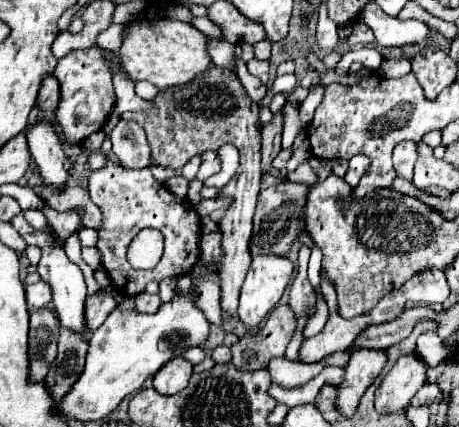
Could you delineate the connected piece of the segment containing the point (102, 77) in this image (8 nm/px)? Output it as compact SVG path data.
M92 46L78 52L68 52L62 60L58 60L54 76L60 80L60 86L62 86L60 88L62 98L56 110L56 122L60 124L62 134L68 142L80 144L84 138L88 138L92 132L104 126L116 102L110 66L102 58L102 50L98 46Z

